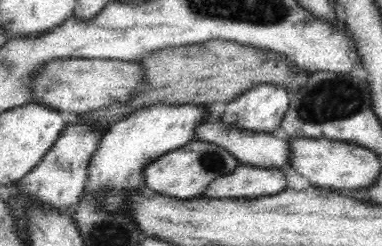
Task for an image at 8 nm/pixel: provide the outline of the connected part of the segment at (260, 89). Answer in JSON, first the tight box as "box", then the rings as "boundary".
{"box":[221,82,290,132],"boundary":[[[265,82],[253,86],[226,105],[221,113],[224,123],[249,131],[280,132],[290,102],[290,92],[281,85]]]}

